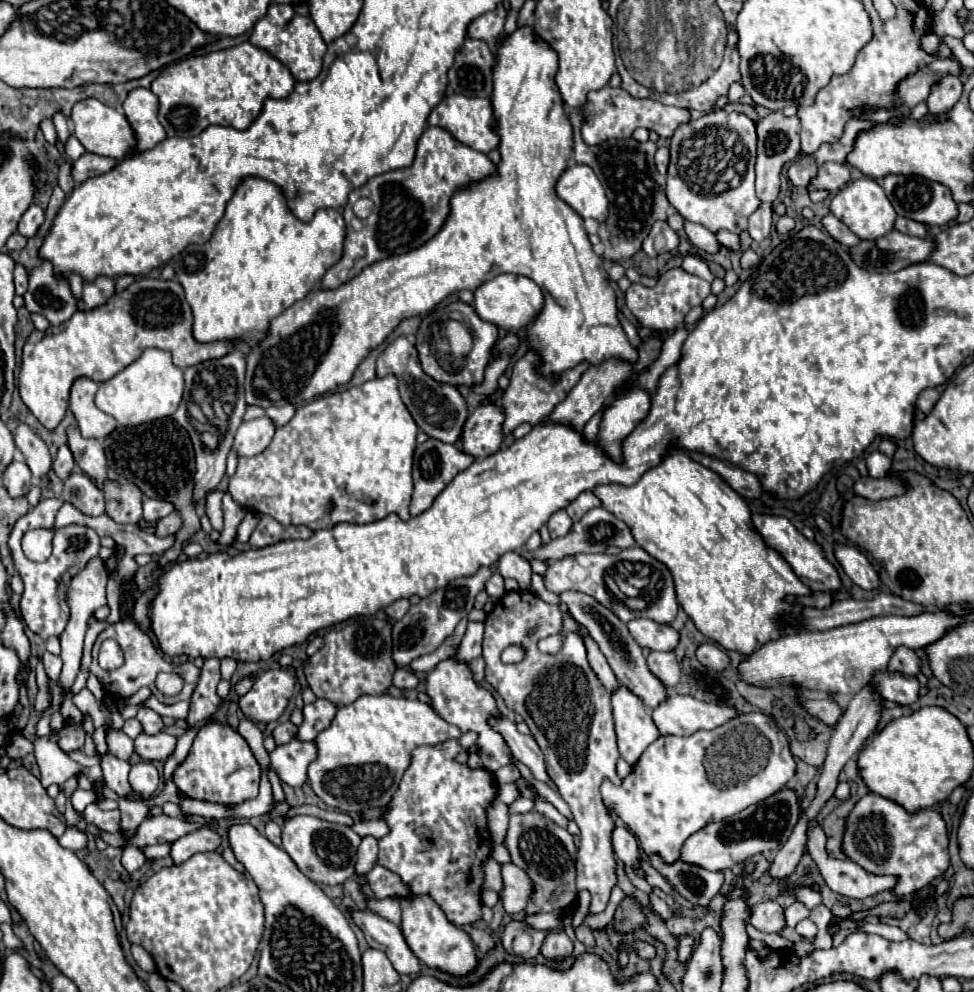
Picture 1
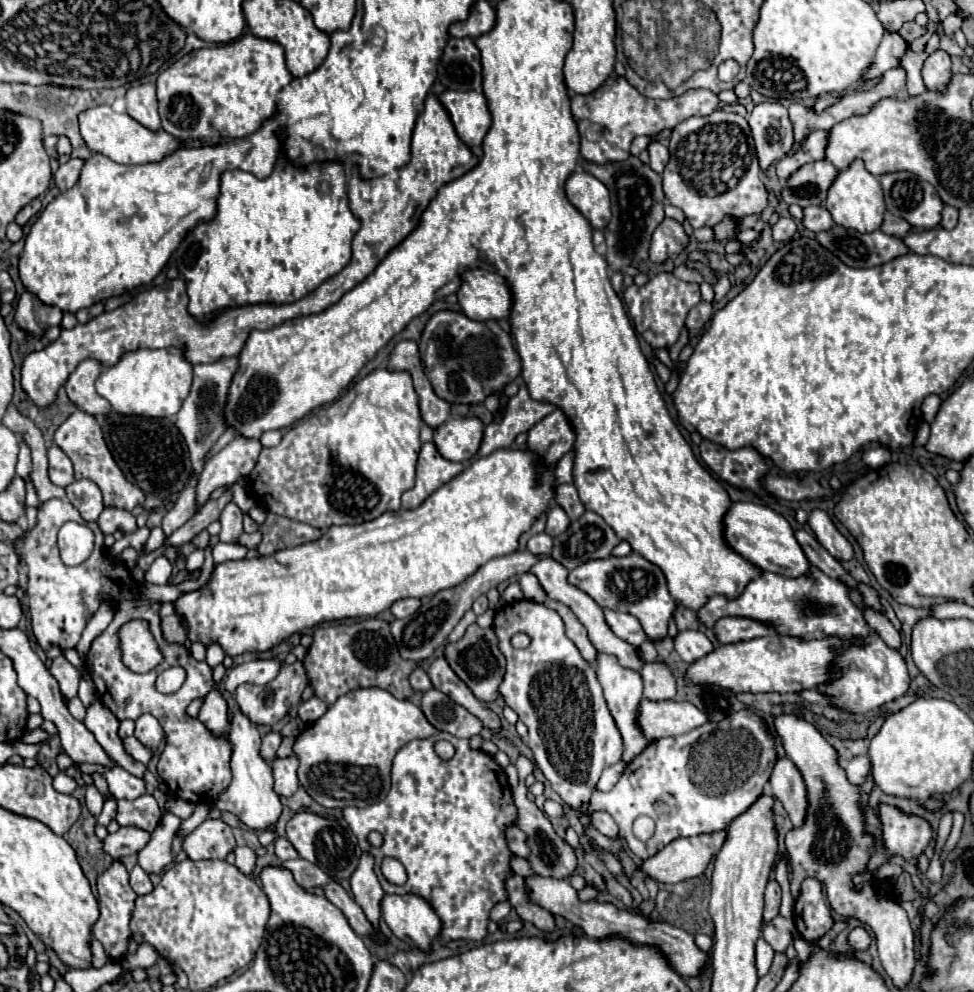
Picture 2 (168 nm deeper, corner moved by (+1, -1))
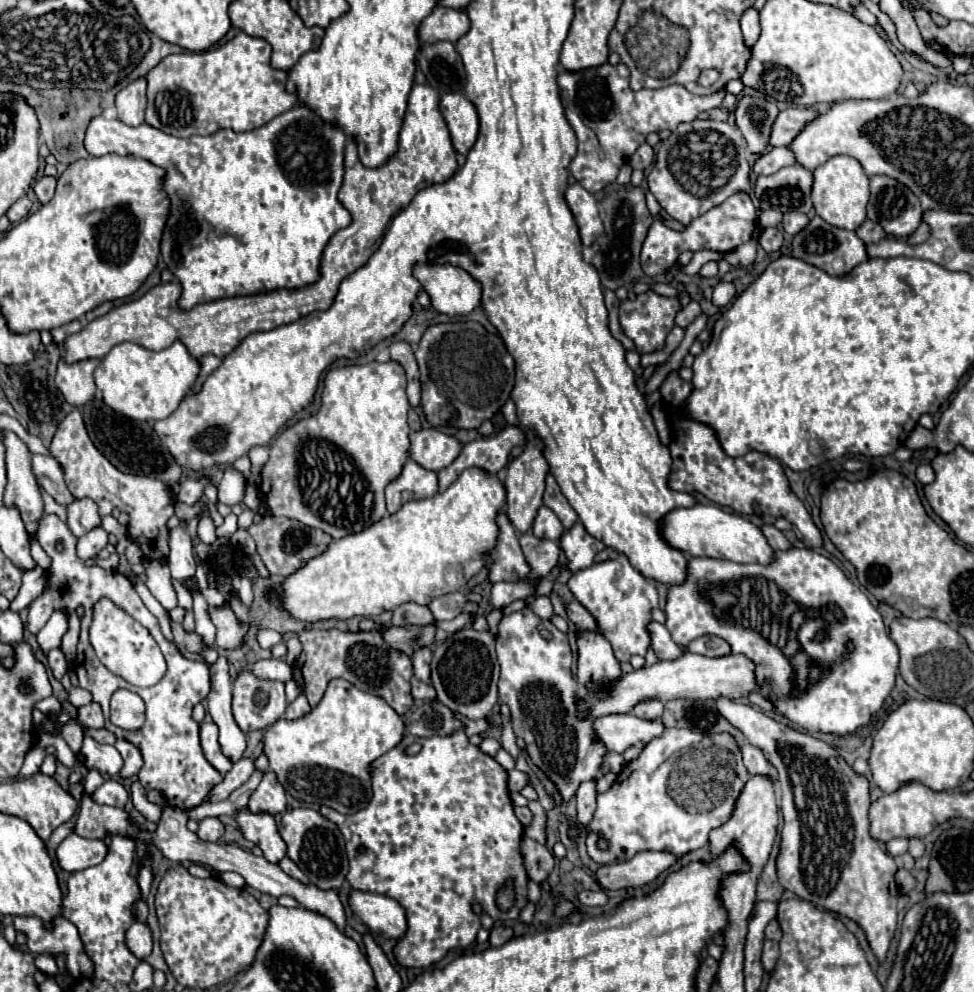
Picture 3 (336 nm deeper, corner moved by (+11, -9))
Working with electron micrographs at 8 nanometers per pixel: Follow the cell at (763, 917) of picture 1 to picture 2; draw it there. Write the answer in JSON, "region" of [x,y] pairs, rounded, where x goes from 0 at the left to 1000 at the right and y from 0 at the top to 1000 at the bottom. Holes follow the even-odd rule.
{"region":[[[797,923],[793,929],[784,931],[782,944],[797,960],[805,960],[811,954],[815,940],[817,940],[817,933],[815,933],[813,925]]]}

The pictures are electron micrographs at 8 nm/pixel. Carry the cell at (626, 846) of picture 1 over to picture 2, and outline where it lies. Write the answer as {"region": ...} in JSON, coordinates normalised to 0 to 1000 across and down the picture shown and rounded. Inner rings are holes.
{"region":[[[608,819],[606,829],[608,829],[608,833],[610,833],[612,837],[616,837],[620,843],[624,843],[624,845],[628,845],[628,847],[634,845],[634,833],[632,833],[632,829],[628,827],[628,823],[626,823],[624,819]]]}

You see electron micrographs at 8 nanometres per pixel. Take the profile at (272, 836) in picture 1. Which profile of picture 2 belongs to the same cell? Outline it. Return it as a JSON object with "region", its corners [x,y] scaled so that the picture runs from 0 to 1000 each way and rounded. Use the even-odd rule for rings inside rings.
{"region":[[[283,845],[281,849],[281,859],[287,867],[298,867],[298,865],[306,865],[306,859],[302,857],[302,853],[294,847],[294,845]]]}

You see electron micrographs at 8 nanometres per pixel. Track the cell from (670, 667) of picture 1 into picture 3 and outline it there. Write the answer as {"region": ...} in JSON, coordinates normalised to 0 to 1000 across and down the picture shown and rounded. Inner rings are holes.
{"region":[[[674,704],[669,706],[661,706],[661,708],[655,708],[649,716],[651,722],[657,722],[661,726],[671,726],[671,724],[678,724],[680,722],[680,716],[682,716],[682,710]]]}

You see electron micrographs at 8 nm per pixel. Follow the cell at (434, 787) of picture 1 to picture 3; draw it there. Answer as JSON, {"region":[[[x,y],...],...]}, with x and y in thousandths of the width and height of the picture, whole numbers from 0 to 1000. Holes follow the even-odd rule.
{"region":[[[468,738],[464,742],[444,742],[444,744],[427,744],[427,742],[417,742],[407,754],[402,754],[400,758],[396,758],[394,762],[390,762],[390,766],[386,766],[384,770],[384,776],[382,776],[382,796],[384,796],[384,804],[380,806],[378,815],[366,819],[366,821],[347,821],[345,817],[339,817],[339,815],[329,815],[329,821],[335,823],[337,827],[341,827],[353,847],[355,847],[355,861],[357,861],[357,867],[359,867],[359,877],[357,877],[357,889],[363,897],[370,897],[370,899],[386,899],[386,901],[394,901],[394,903],[400,903],[405,907],[409,907],[415,917],[417,917],[417,923],[419,923],[419,940],[415,946],[409,948],[409,954],[405,956],[405,962],[409,966],[409,970],[413,974],[425,974],[425,976],[435,976],[435,974],[441,974],[446,970],[450,970],[460,958],[468,956],[468,954],[483,954],[487,948],[489,948],[489,942],[493,938],[493,923],[487,919],[487,911],[493,911],[495,913],[495,919],[503,921],[507,927],[526,927],[526,925],[532,925],[532,919],[534,919],[534,913],[532,911],[526,911],[524,917],[515,917],[509,909],[509,903],[511,899],[515,897],[515,893],[522,889],[522,885],[540,885],[540,877],[536,873],[536,863],[534,863],[534,847],[536,847],[536,841],[538,841],[538,835],[536,831],[530,827],[528,823],[528,815],[526,815],[526,806],[524,806],[524,800],[522,800],[522,794],[520,794],[520,776],[507,766],[503,764],[501,760],[497,760],[491,752],[485,752],[478,744],[476,738]],[[423,748],[431,748],[433,750],[433,756],[431,760],[427,762],[419,762],[417,760],[417,752],[423,750]],[[374,851],[378,855],[376,861],[368,861],[366,855]]]}

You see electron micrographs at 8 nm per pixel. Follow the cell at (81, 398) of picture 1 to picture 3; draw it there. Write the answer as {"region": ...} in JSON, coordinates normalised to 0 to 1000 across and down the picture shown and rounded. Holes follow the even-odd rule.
{"region":[[[82,363],[76,367],[60,365],[57,389],[66,397],[66,403],[74,409],[88,409],[99,395],[94,375],[103,363]]]}

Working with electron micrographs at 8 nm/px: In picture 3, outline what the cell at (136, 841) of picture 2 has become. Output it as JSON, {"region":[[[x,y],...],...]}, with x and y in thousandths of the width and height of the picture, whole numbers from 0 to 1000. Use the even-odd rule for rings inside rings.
{"region":[[[72,841],[57,855],[60,871],[70,879],[80,879],[99,873],[109,865],[109,861],[111,853],[107,847],[88,847],[80,841]]]}

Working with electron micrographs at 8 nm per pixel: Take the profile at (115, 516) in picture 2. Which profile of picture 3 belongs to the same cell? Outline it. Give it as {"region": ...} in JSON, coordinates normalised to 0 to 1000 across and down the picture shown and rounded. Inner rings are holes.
{"region":[[[99,530],[94,532],[92,536],[88,536],[84,542],[80,542],[80,560],[90,565],[90,563],[97,563],[101,560],[101,556],[111,548],[111,536],[105,532],[105,530]]]}

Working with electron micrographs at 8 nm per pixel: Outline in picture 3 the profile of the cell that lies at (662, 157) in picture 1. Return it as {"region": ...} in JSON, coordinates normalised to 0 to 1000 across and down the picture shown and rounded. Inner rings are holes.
{"region":[[[661,143],[649,157],[647,157],[647,167],[653,171],[665,171],[671,163],[671,151]]]}

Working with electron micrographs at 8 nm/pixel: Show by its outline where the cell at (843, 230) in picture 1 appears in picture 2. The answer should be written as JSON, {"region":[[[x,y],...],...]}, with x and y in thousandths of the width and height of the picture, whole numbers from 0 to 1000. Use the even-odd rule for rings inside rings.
{"region":[[[830,208],[830,210],[825,210],[823,226],[825,226],[825,230],[830,230],[834,234],[846,234],[846,232],[852,232],[856,228],[856,222],[848,210]]]}

